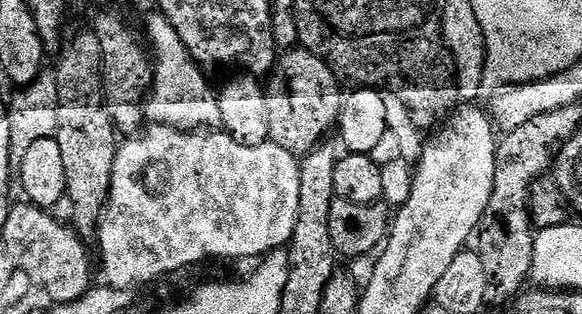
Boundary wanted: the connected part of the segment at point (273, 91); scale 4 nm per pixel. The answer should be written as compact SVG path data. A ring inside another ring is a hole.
M287 50L278 57L277 67L266 85L270 143L302 158L324 143L327 131L339 123L345 95L341 81L321 58L304 50ZM272 79L272 80L271 80Z

